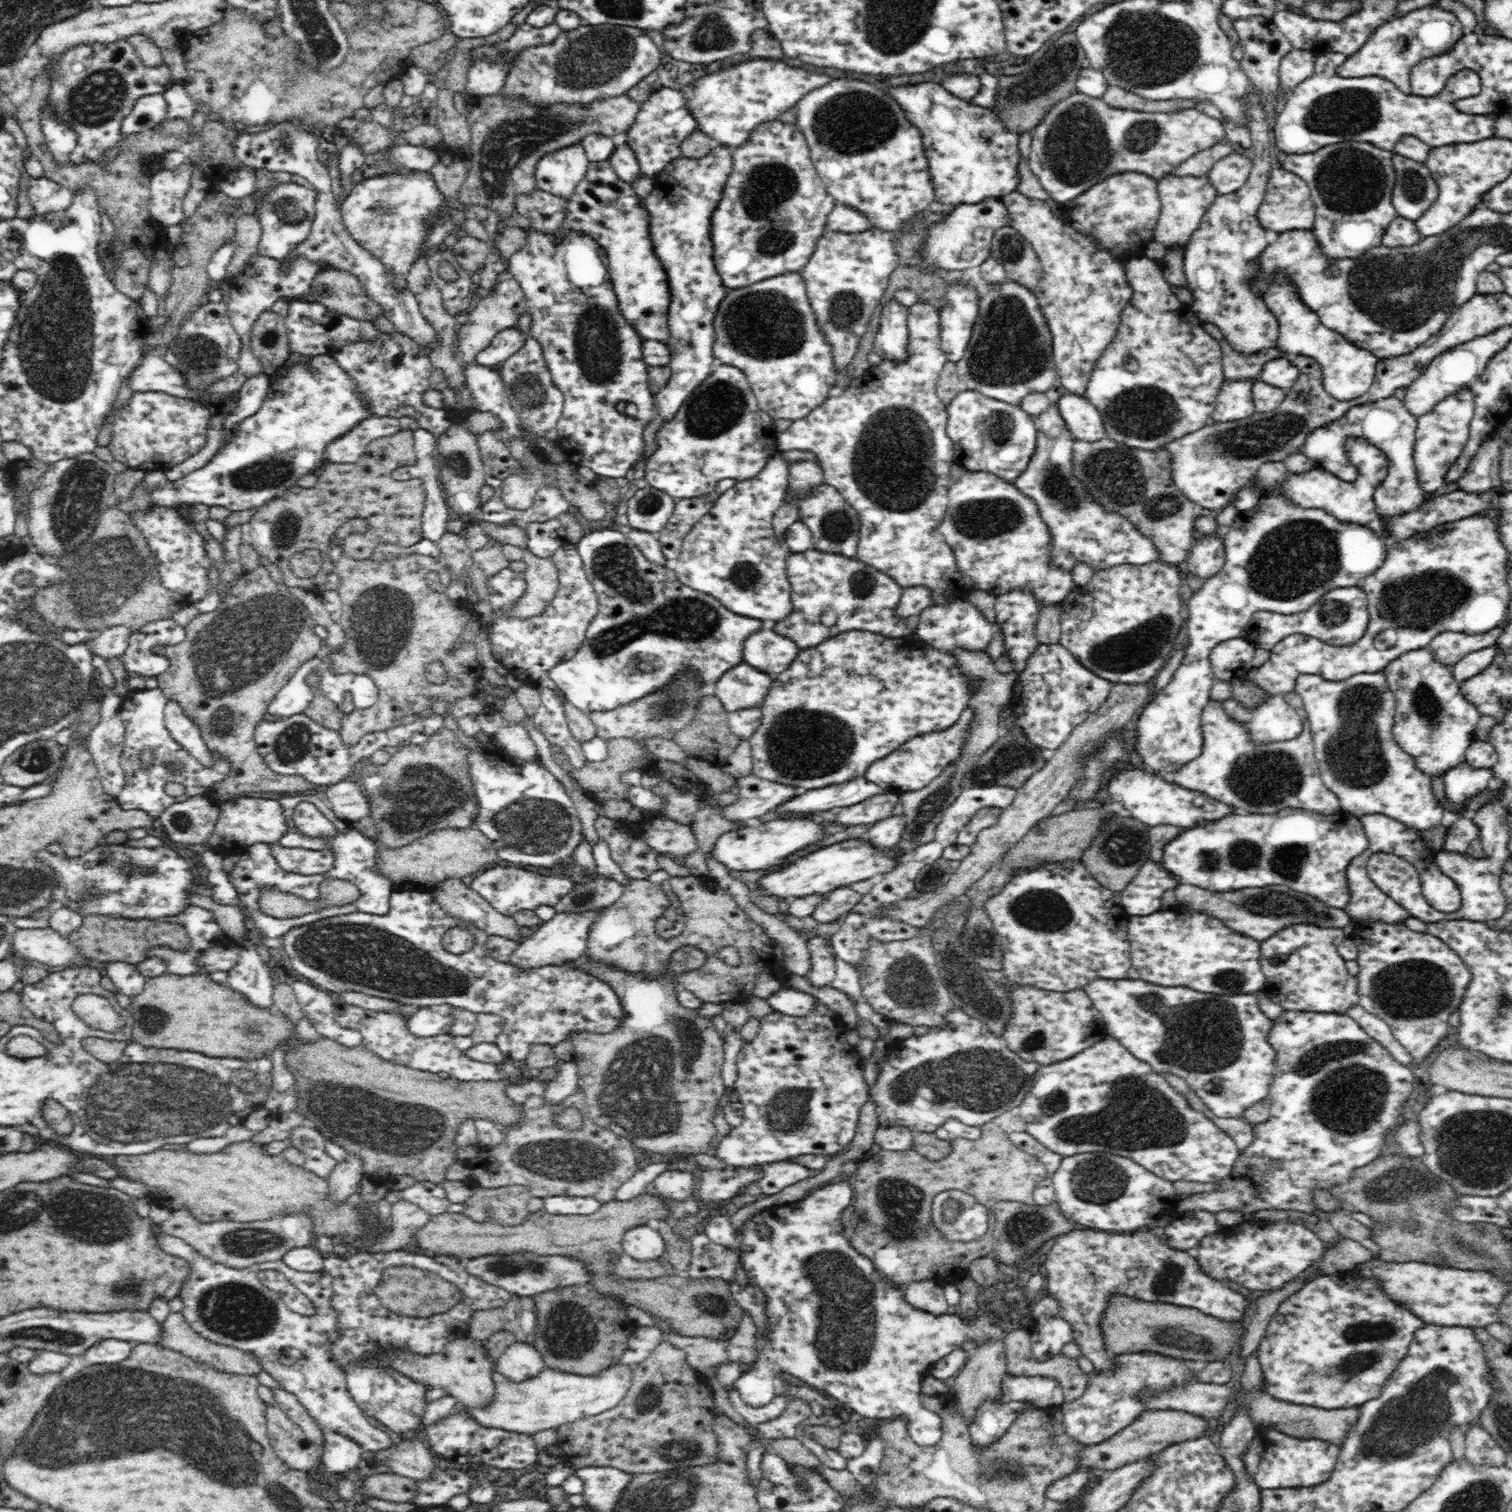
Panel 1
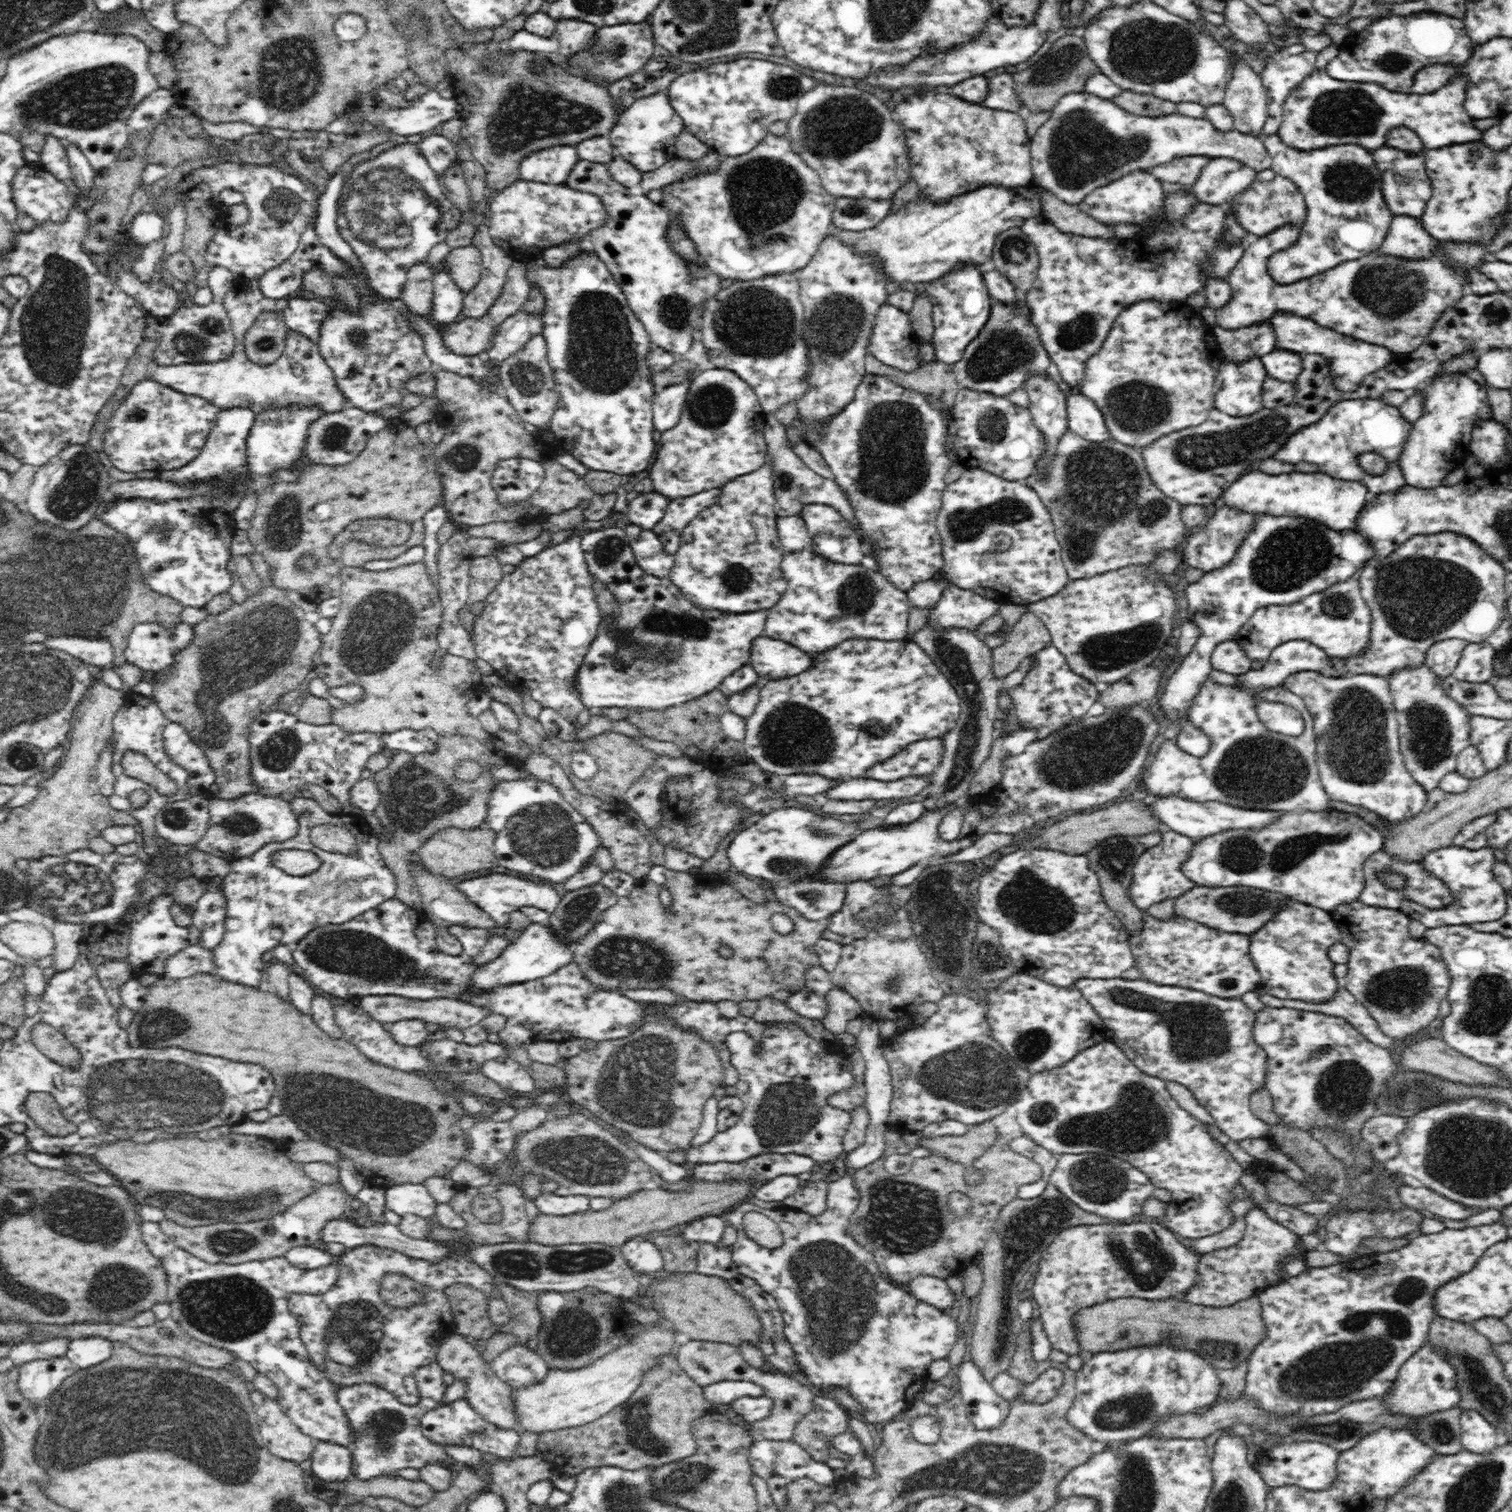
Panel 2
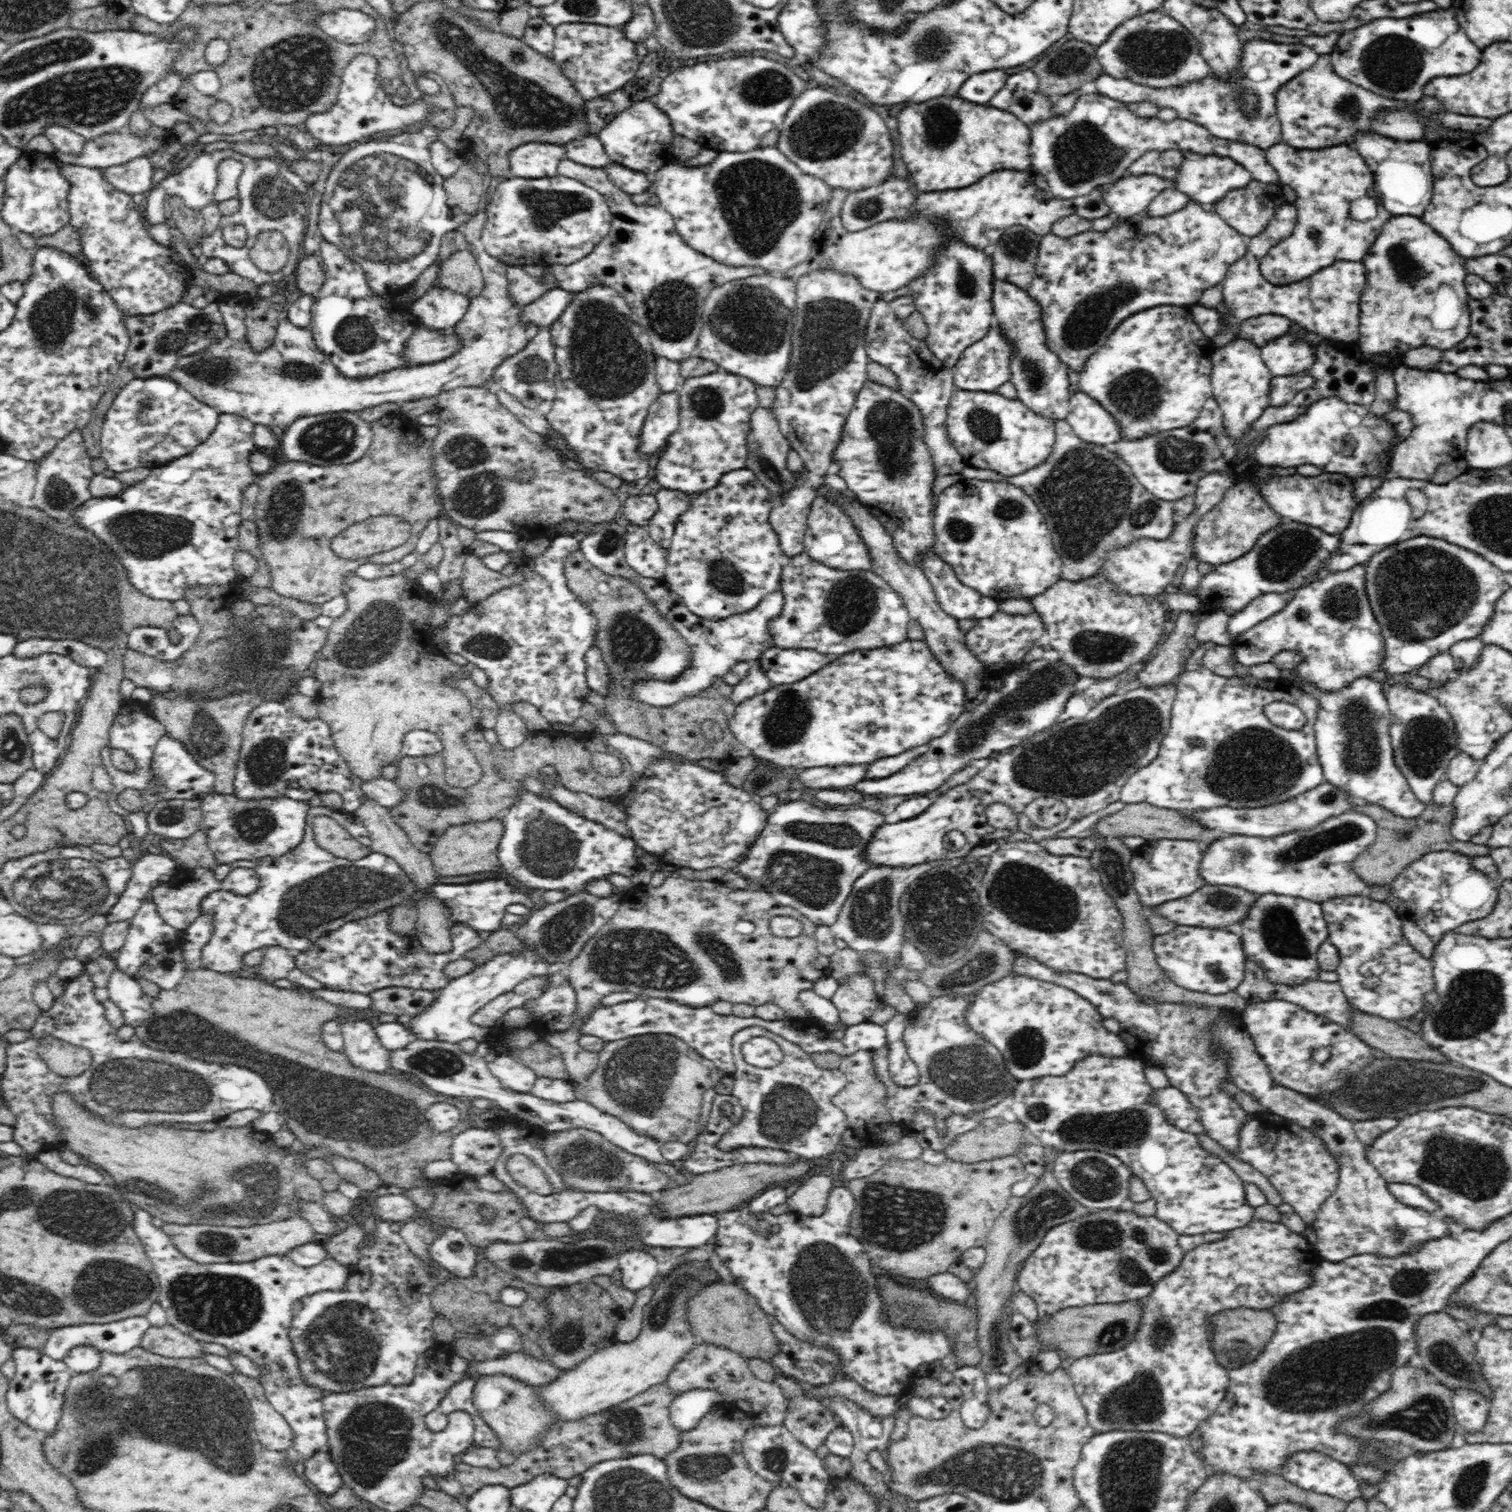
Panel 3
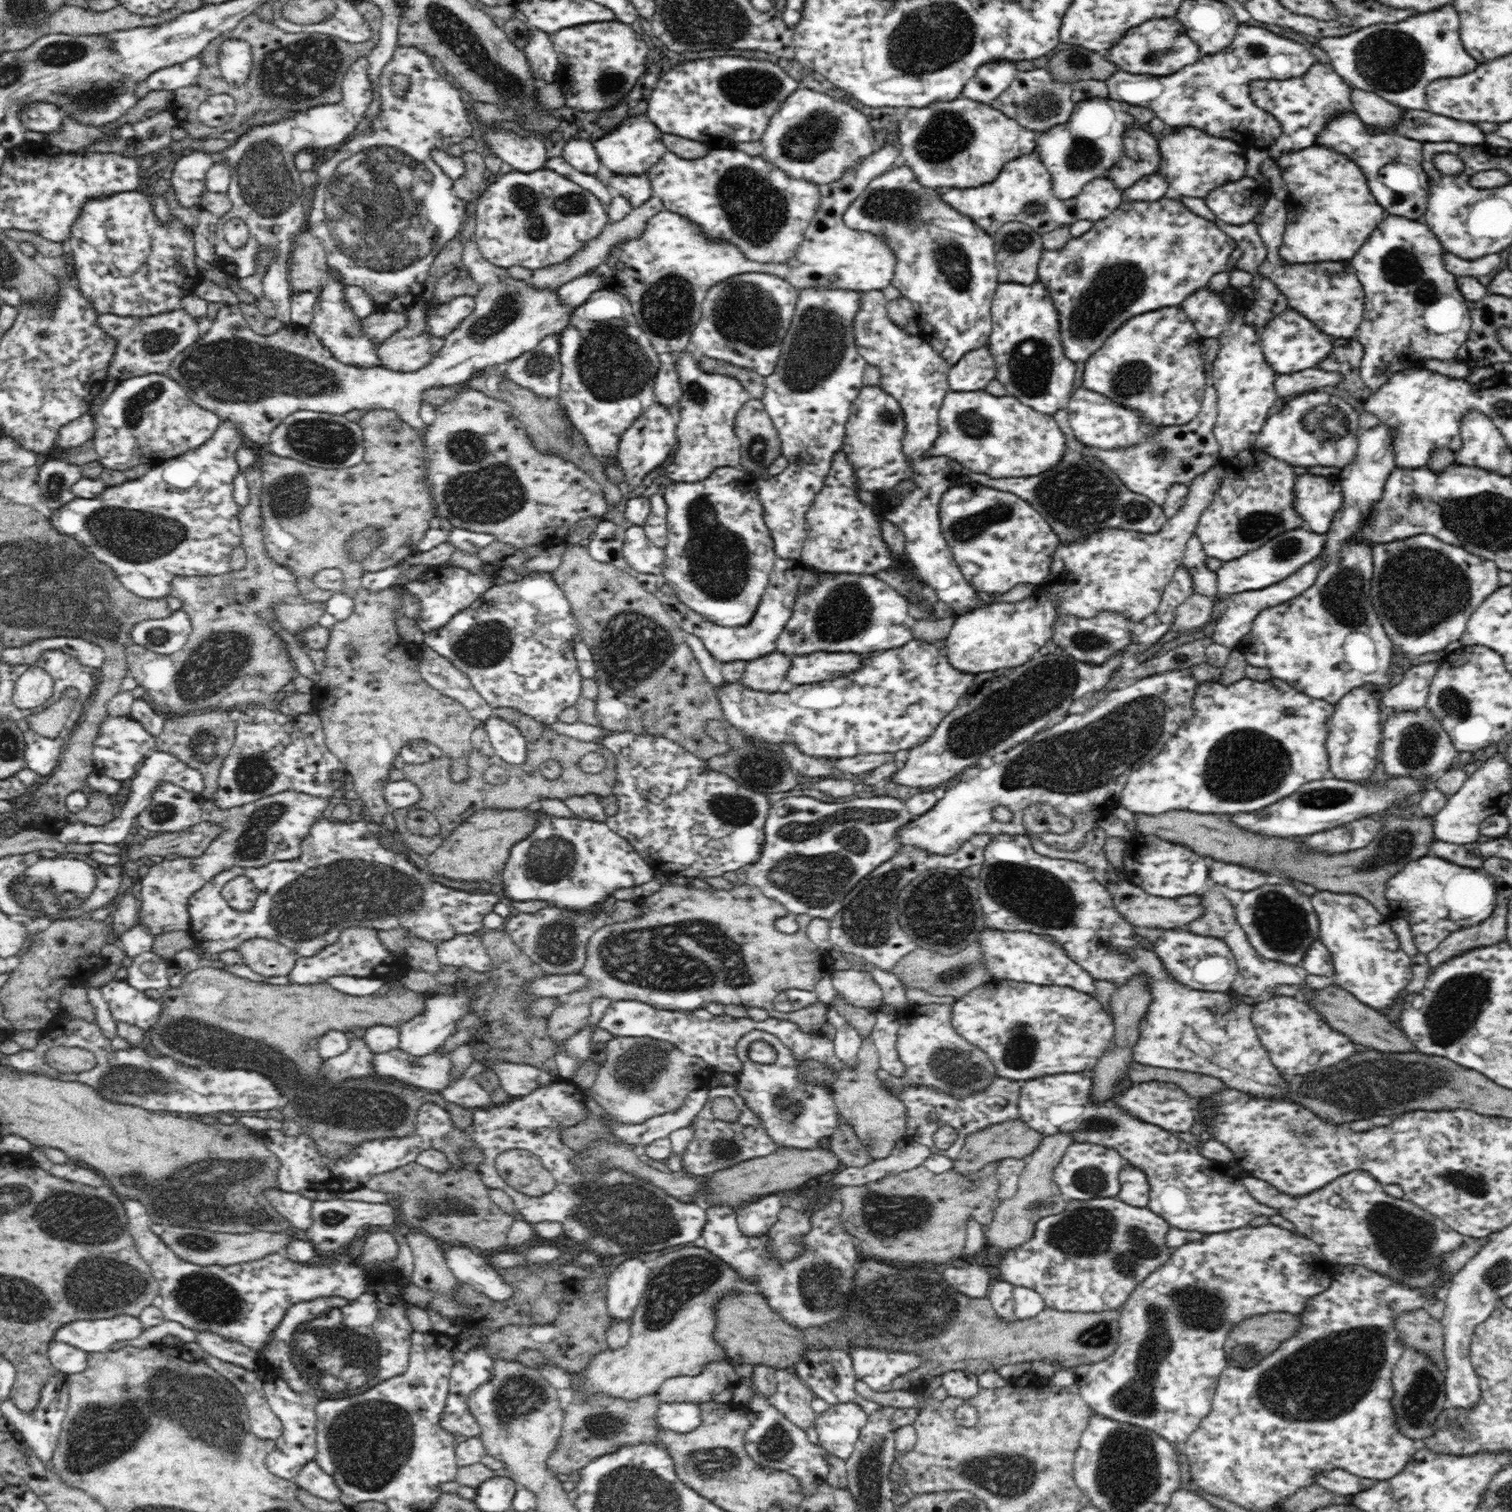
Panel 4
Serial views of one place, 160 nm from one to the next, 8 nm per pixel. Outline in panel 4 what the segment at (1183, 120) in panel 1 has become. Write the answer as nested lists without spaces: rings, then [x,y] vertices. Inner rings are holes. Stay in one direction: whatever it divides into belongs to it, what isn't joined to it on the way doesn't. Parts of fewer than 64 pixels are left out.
[[[1110,98],[1086,99],[1075,103],[1071,117],[1064,123],[1037,135],[1036,149],[1042,163],[1050,171],[1053,198],[1060,200],[1078,196],[1082,186],[1094,178],[1108,179],[1110,166],[1122,156],[1122,136],[1126,128],[1138,121],[1124,112],[1122,103]]]

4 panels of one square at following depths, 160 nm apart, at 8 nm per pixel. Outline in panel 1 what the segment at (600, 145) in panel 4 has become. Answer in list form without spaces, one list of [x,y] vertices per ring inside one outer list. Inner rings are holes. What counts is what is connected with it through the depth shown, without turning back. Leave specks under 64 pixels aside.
[[[660,89],[652,93],[638,108],[634,122],[626,130],[626,145],[634,151],[641,174],[655,177],[672,160],[682,157],[680,142],[697,130],[696,119],[692,117],[680,90]]]

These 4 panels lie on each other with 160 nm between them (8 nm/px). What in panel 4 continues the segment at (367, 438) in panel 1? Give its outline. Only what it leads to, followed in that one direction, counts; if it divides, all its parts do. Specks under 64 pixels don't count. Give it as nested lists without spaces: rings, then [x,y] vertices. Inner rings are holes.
[[[310,410],[289,414],[270,434],[270,452],[282,458],[291,458],[316,468],[350,468],[364,456],[363,429],[357,422],[350,422],[343,415]]]

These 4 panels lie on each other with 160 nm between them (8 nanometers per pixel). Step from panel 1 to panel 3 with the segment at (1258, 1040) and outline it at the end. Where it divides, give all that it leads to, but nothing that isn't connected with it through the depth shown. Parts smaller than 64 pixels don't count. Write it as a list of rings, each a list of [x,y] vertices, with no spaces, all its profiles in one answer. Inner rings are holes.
[[[1012,950],[1014,953],[1014,962],[1010,972],[1016,976],[1028,976],[1035,980],[1042,980],[1048,984],[1056,984],[1063,988],[1068,988],[1077,992],[1082,998],[1089,1000],[1101,1012],[1103,1018],[1114,1016],[1121,1027],[1118,1034],[1126,1043],[1129,1056],[1133,1059],[1140,1059],[1143,1064],[1151,1064],[1162,1068],[1164,1074],[1168,1077],[1170,1084],[1188,1097],[1190,1104],[1198,1113],[1200,1123],[1204,1127],[1206,1133],[1212,1140],[1216,1140],[1222,1148],[1225,1148],[1230,1154],[1238,1154],[1238,1130],[1244,1125],[1247,1120],[1248,1113],[1240,1106],[1233,1097],[1228,1095],[1220,1088],[1220,1084],[1224,1080],[1229,1080],[1226,1067],[1220,1059],[1214,1059],[1209,1050],[1212,1050],[1212,1037],[1208,1026],[1218,1020],[1218,1016],[1229,1016],[1229,1012],[1222,1011],[1219,1007],[1198,1007],[1191,1003],[1156,1003],[1156,1001],[1142,1001],[1136,993],[1130,991],[1126,984],[1113,984],[1110,980],[1094,979],[1090,976],[1079,972],[1056,972],[1052,967],[1041,963],[1041,960],[1036,960],[1033,956],[1028,956],[1025,952]]]

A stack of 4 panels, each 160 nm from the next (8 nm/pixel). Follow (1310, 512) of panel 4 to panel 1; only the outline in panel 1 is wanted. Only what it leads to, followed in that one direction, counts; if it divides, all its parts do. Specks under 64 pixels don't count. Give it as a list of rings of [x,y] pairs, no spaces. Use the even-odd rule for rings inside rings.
[[[1359,438],[1346,440],[1345,449],[1348,452],[1350,462],[1354,466],[1358,466],[1356,480],[1343,481],[1330,472],[1317,467],[1301,473],[1289,472],[1282,482],[1276,482],[1274,486],[1261,486],[1254,479],[1250,484],[1240,488],[1233,497],[1231,505],[1238,509],[1238,512],[1243,513],[1256,508],[1258,502],[1264,500],[1266,496],[1275,494],[1275,496],[1283,496],[1287,502],[1292,502],[1299,508],[1326,511],[1343,523],[1368,524],[1370,520],[1379,517],[1376,491],[1388,475],[1388,458],[1378,447],[1374,447],[1370,442]]]

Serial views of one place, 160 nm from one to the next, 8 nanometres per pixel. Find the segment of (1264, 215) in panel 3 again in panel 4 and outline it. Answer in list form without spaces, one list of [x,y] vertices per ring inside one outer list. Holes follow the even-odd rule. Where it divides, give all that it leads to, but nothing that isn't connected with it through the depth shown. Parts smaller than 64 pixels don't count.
[[[1246,176],[1217,186],[1202,199],[1212,211],[1213,219],[1218,222],[1246,224],[1248,220],[1256,217],[1262,192],[1262,187],[1254,179]]]

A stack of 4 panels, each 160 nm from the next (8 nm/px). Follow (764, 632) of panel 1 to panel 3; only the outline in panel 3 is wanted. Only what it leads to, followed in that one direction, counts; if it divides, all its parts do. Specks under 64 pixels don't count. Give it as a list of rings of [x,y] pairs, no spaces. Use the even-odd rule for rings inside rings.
[[[767,648],[759,658],[766,676],[774,685],[792,684],[813,675],[834,658],[812,649]]]

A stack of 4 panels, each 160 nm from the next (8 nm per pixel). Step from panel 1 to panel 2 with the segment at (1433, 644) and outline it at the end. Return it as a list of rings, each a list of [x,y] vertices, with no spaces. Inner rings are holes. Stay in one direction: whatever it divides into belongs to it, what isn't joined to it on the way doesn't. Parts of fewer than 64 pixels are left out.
[[[1454,639],[1434,644],[1426,653],[1426,667],[1440,679],[1450,676],[1458,664],[1462,651],[1468,644],[1468,642]]]

